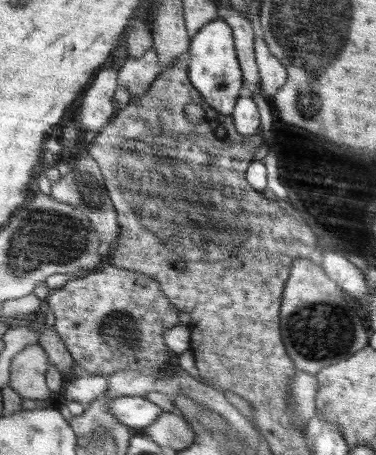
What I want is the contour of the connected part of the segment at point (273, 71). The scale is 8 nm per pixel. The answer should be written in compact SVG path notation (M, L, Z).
M256 24L256 42L254 42L255 61L258 67L260 82L259 90L264 96L274 96L286 82L286 67L270 52L266 42L262 40L262 30Z

